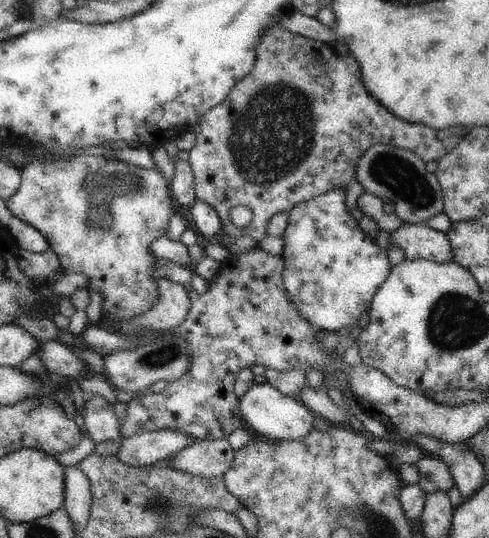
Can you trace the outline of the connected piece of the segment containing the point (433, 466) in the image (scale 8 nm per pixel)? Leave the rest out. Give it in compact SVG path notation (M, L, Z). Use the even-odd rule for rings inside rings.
M424 454L424 457L413 465L418 466L419 485L427 495L436 490L447 493L455 485L448 465L444 464L440 457Z

